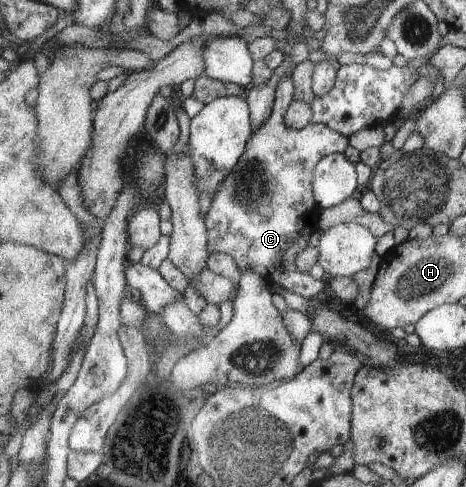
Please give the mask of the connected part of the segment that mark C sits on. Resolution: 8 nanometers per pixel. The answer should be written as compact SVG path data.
M292 76L284 78L278 86L272 114L266 124L255 130L248 140L246 152L240 162L232 168L230 176L224 180L220 191L212 197L210 209L205 215L208 231L208 250L211 254L229 254L236 260L240 272L254 270L264 276L270 284L282 284L288 290L302 294L304 298L314 298L322 290L326 290L329 279L320 279L312 274L300 272L296 266L296 256L308 248L308 240L314 232L321 230L319 226L323 211L313 190L314 171L323 158L335 153L343 153L349 147L349 138L332 130L325 124L311 123L306 128L293 129L286 120L286 111L295 101L295 84Z

